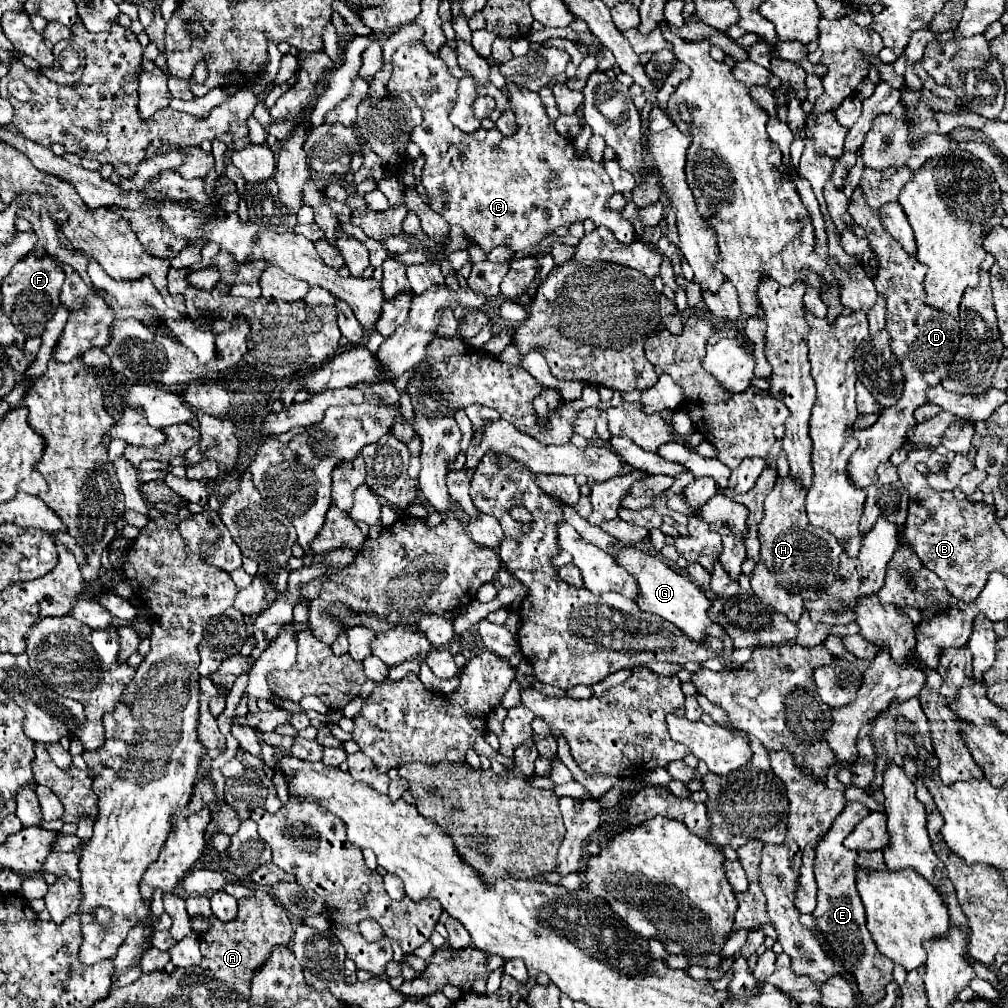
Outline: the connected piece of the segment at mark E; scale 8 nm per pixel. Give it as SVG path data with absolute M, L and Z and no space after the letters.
M848 801L836 823L830 827L828 835L818 843L816 847L816 859L814 859L814 877L818 885L818 905L814 911L816 927L822 931L822 935L828 939L832 951L842 959L844 969L850 971L856 979L856 987L862 995L862 1005L872 1007L884 997L884 987L892 981L892 959L880 955L876 949L876 943L872 941L870 931L866 929L866 917L864 917L864 905L860 901L860 895L856 891L856 873L854 863L858 857L858 851L850 851L842 845L846 835L852 831L860 819L868 817L870 809L858 801Z

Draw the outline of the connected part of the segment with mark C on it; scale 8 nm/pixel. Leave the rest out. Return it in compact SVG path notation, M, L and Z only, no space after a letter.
M412 41L398 47L390 63L389 97L397 92L410 93L424 111L424 121L412 131L412 141L426 157L422 185L430 207L450 225L460 225L484 253L500 245L508 245L512 251L536 249L558 227L584 219L606 225L624 245L634 241L632 223L606 207L614 187L602 163L594 163L588 153L576 155L572 141L556 133L538 93L518 89L508 81L508 99L518 125L512 137L504 137L498 129L464 133L448 119L456 103L458 81L448 73L440 57L426 51L422 41Z

